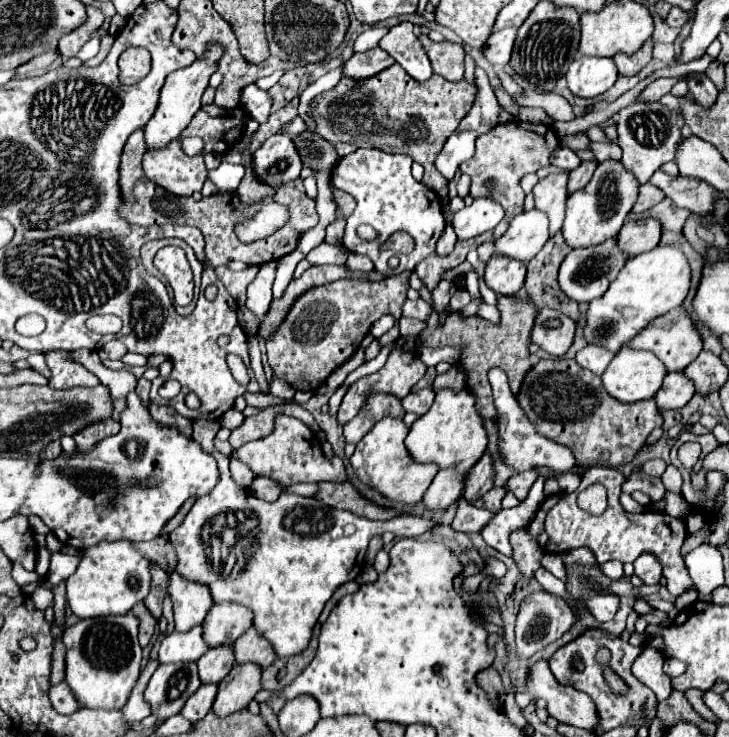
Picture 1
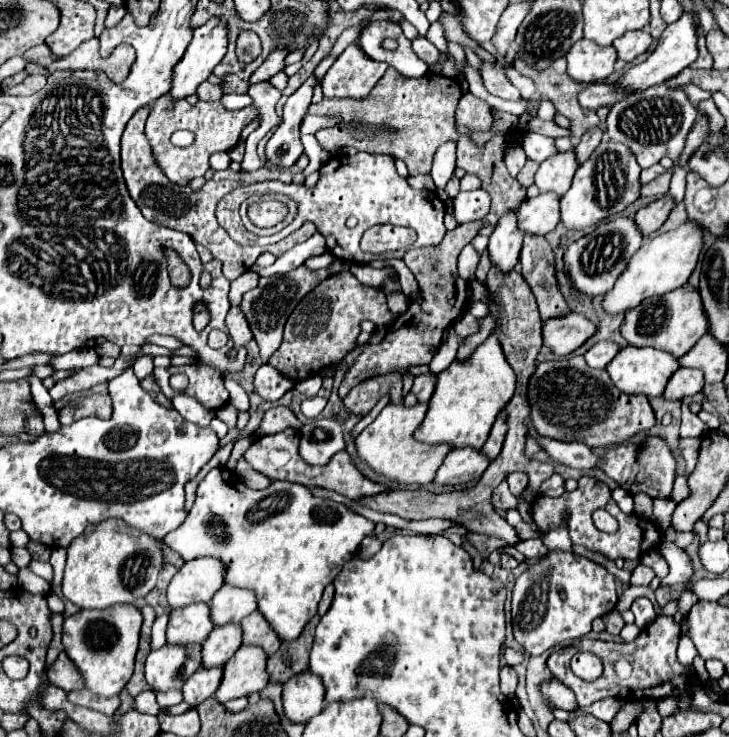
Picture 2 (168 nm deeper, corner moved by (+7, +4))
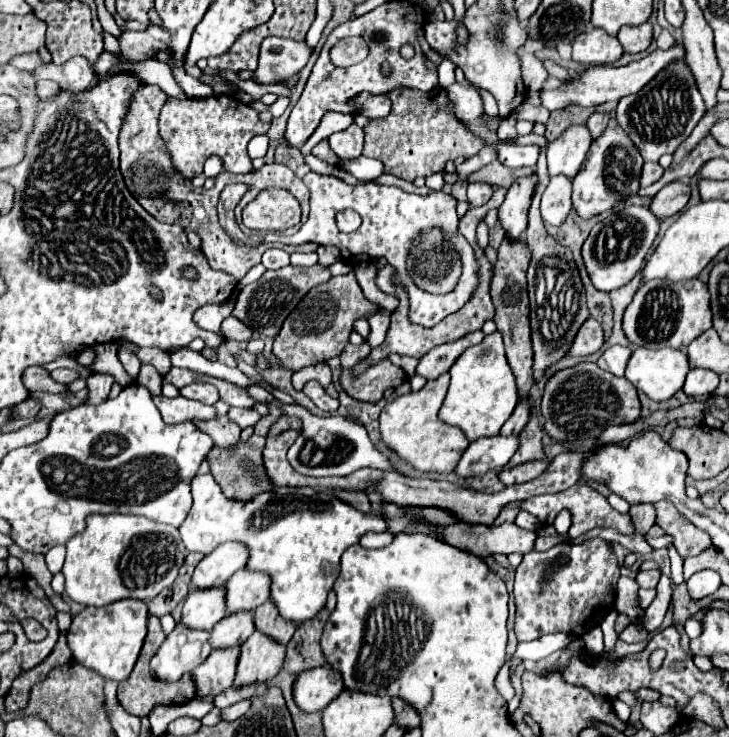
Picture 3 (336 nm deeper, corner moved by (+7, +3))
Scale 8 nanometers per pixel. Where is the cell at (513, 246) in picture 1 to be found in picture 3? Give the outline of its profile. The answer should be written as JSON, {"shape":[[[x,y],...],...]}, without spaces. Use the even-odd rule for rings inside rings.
{"shape":[[[551,176],[547,190],[541,196],[541,216],[545,222],[559,226],[561,222],[565,222],[567,214],[571,212],[573,204],[571,204],[571,178],[561,176]]]}

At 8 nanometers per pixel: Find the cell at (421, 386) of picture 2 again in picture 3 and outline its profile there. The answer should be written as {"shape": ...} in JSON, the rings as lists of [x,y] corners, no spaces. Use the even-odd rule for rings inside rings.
{"shape":[[[479,330],[479,332],[467,334],[465,338],[461,338],[461,340],[457,340],[457,342],[449,342],[449,344],[445,344],[445,346],[433,348],[429,354],[425,354],[425,356],[419,360],[417,372],[419,372],[421,376],[425,376],[427,380],[435,380],[435,378],[441,376],[443,372],[447,372],[447,370],[453,366],[453,362],[455,362],[467,348],[479,344],[479,342],[483,340],[483,336],[485,336],[485,334]]]}

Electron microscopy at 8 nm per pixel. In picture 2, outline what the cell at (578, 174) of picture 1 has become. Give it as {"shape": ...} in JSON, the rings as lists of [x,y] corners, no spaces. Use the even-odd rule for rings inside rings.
{"shape":[[[597,127],[597,129],[587,131],[587,133],[581,137],[579,145],[575,147],[575,157],[577,157],[577,163],[579,163],[579,165],[585,163],[587,157],[597,149],[597,145],[599,145],[599,141],[601,141],[601,135],[603,135],[603,129]]]}

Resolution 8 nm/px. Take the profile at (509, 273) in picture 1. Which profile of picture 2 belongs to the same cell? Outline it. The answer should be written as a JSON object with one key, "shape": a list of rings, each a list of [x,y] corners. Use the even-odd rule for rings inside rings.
{"shape":[[[507,213],[499,219],[495,231],[489,237],[489,259],[491,265],[499,267],[503,273],[509,273],[519,263],[519,253],[523,245],[523,233],[517,229],[515,213]]]}

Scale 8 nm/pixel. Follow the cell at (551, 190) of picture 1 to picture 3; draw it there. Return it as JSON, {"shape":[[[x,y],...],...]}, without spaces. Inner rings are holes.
{"shape":[[[573,124],[567,130],[563,130],[559,138],[547,146],[549,176],[565,174],[573,178],[579,172],[589,146],[591,146],[591,134],[587,126]]]}

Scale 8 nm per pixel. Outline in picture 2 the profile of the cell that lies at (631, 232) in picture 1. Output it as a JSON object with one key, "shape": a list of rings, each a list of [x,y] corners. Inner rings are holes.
{"shape":[[[665,195],[663,199],[659,199],[659,201],[643,207],[643,209],[639,209],[635,213],[635,225],[643,233],[643,237],[649,237],[651,233],[655,233],[665,223],[665,219],[671,213],[671,207],[673,207],[671,197]]]}

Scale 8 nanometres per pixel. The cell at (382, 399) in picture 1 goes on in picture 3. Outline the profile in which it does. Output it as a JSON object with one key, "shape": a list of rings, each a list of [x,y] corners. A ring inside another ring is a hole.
{"shape":[[[349,344],[345,346],[345,350],[341,352],[341,388],[355,400],[361,400],[361,402],[373,402],[373,400],[381,400],[383,398],[383,392],[391,386],[401,386],[403,380],[405,380],[405,372],[391,364],[389,358],[369,366],[365,372],[361,374],[353,374],[352,361],[358,361],[358,357],[366,357],[371,354],[371,348],[369,344],[361,344],[361,346],[355,346],[355,344]]]}

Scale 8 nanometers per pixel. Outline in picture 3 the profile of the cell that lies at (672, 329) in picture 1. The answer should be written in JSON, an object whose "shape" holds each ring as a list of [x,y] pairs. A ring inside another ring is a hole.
{"shape":[[[699,278],[685,282],[643,282],[635,292],[633,302],[627,306],[623,316],[623,332],[631,344],[643,348],[687,348],[693,338],[711,328],[711,306],[709,306],[709,290]]]}

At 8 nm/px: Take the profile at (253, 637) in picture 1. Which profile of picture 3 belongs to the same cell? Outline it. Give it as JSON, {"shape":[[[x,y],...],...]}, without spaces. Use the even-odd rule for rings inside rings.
{"shape":[[[269,598],[265,604],[261,604],[255,610],[255,628],[261,630],[263,634],[271,636],[273,640],[287,644],[289,638],[295,634],[293,622],[285,622],[279,614],[277,614],[277,606],[273,606],[273,600]]]}

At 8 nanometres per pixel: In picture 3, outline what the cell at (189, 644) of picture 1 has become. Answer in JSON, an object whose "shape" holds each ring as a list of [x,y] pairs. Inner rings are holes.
{"shape":[[[225,588],[191,590],[183,604],[181,624],[193,630],[213,630],[213,626],[225,616]]]}

